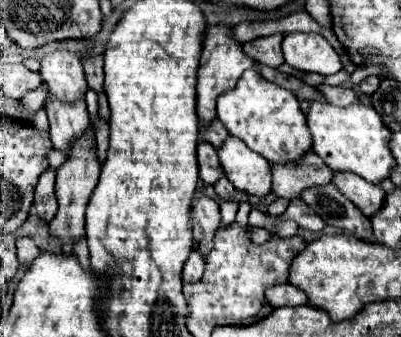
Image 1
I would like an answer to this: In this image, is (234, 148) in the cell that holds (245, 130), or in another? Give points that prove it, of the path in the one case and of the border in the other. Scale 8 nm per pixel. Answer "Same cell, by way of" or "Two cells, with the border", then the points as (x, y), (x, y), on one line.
Two cells, with the border (229, 135), (236, 136), (239, 140), (245, 142), (251, 150), (263, 156), (272, 165)

